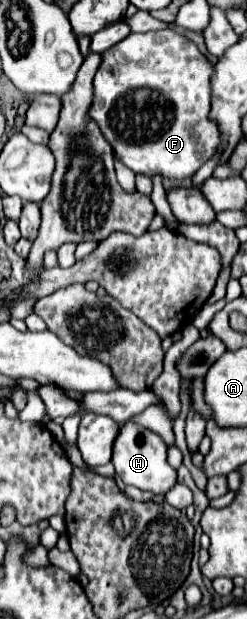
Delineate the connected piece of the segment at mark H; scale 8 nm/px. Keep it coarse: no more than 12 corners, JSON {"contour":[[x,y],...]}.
{"contour":[[120,426],[112,464],[124,484],[166,494],[176,470],[164,440]]}

